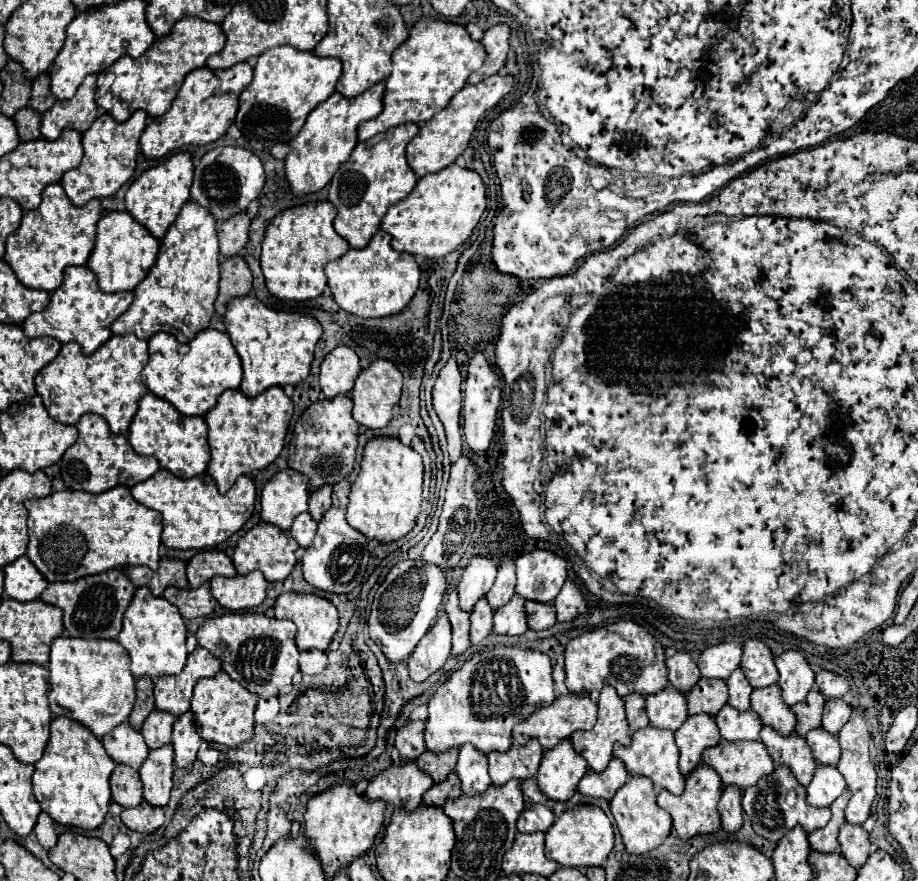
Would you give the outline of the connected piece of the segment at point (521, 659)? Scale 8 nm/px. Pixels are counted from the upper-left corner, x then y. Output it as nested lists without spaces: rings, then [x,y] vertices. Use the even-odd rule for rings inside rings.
[[[490,647],[472,655],[460,669],[438,685],[428,701],[426,747],[434,753],[472,743],[482,753],[508,751],[512,727],[524,721],[536,707],[554,699],[552,663],[546,653],[516,647]]]

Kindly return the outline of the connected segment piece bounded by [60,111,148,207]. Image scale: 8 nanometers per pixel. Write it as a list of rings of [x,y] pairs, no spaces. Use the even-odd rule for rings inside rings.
[[[146,111],[132,113],[132,117],[128,121],[124,121],[124,123],[116,123],[112,119],[112,115],[104,113],[94,121],[94,125],[86,133],[82,133],[84,159],[82,159],[82,163],[78,167],[66,171],[62,181],[60,181],[66,195],[70,197],[70,201],[76,207],[88,203],[94,197],[102,199],[102,197],[114,195],[132,177],[132,173],[136,169],[138,143],[140,143],[140,135],[142,135],[142,131],[146,127],[146,121],[148,121]]]

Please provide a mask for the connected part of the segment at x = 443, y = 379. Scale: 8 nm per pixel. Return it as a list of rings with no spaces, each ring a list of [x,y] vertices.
[[[450,357],[440,369],[436,385],[432,389],[434,411],[446,429],[450,461],[456,461],[462,453],[462,429],[460,429],[460,411],[462,411],[462,375],[456,363],[456,357]]]

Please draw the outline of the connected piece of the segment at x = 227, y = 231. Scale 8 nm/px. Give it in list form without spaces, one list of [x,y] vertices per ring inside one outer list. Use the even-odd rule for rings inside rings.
[[[242,211],[240,215],[232,215],[232,219],[226,219],[226,223],[218,223],[220,253],[224,257],[240,253],[248,243],[248,229],[250,229],[250,217],[246,211]]]

